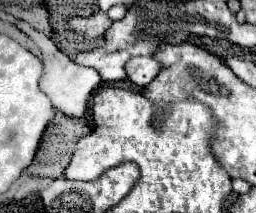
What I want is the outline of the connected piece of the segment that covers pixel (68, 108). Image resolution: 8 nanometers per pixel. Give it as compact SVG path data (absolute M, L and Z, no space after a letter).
M18 20L16 22L16 28L20 28L24 34L28 34L36 46L40 48L42 54L42 64L44 64L44 74L40 78L40 88L44 90L44 94L50 98L50 102L62 110L64 114L68 116L74 116L74 118L84 118L84 112L86 112L86 104L88 104L88 98L92 96L92 92L100 86L100 74L92 68L86 68L86 66L80 66L76 62L72 62L64 52L60 52L56 48L56 44L44 36L42 32L36 32L28 22L24 20Z

